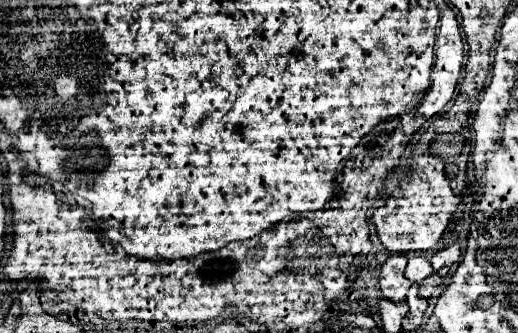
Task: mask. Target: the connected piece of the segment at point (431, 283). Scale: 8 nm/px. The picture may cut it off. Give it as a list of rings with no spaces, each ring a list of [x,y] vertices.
[[[434,272],[419,285],[418,295],[421,298],[428,299],[432,296],[434,289],[443,283],[444,279],[437,272]]]

